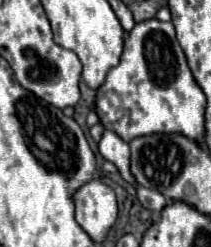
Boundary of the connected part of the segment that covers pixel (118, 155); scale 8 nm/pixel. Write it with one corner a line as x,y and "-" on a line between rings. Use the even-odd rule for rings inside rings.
109,129
103,131
103,137
99,141
99,151
107,161
119,167
125,181
135,185
135,179
129,173
129,145
115,131
109,131

